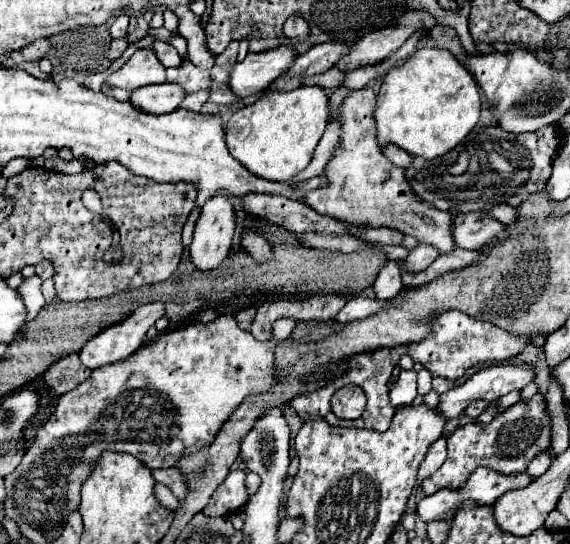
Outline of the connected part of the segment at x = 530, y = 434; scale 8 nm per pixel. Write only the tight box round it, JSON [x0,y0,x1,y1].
[421,394,553,494]

